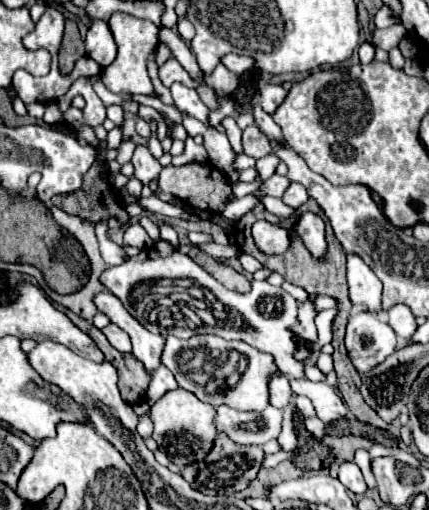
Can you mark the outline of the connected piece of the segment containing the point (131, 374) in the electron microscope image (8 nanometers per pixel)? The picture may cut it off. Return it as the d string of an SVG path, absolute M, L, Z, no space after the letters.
M63 310L69 320L81 328L83 332L87 332L87 336L91 336L91 340L95 340L95 344L99 346L99 350L103 352L105 360L111 362L117 372L119 372L119 392L123 396L123 400L127 404L137 404L145 398L145 390L147 390L147 384L149 384L149 372L145 370L145 366L133 356L133 354L121 354L119 350L115 350L107 338L103 336L103 332L99 328L95 328L93 324L85 322L81 316L73 314L71 310Z

